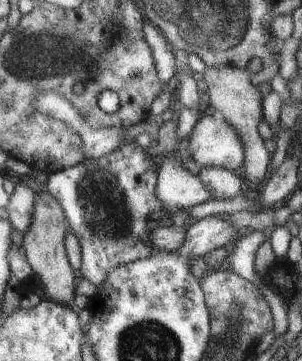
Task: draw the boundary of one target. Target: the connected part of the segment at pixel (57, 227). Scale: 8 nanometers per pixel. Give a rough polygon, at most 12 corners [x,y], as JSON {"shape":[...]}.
{"shape":[[49,191],[36,194],[23,235],[47,299],[73,304],[79,282],[67,257],[70,223]]}

